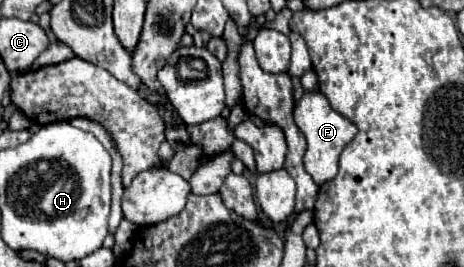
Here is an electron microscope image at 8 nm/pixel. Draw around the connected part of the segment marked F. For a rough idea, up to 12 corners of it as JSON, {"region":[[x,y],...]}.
{"region":[[319,90],[295,104],[305,170],[333,180],[357,126]]}

